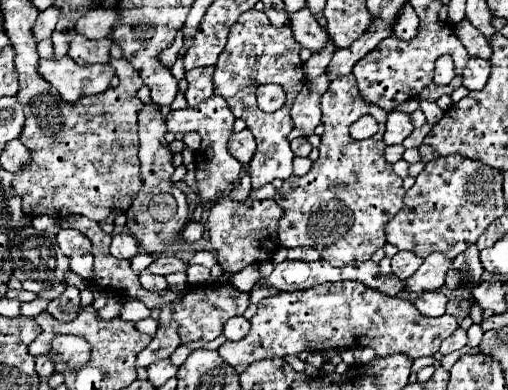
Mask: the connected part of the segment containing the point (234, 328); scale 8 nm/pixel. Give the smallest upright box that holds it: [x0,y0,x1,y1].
[224,317,250,341]

